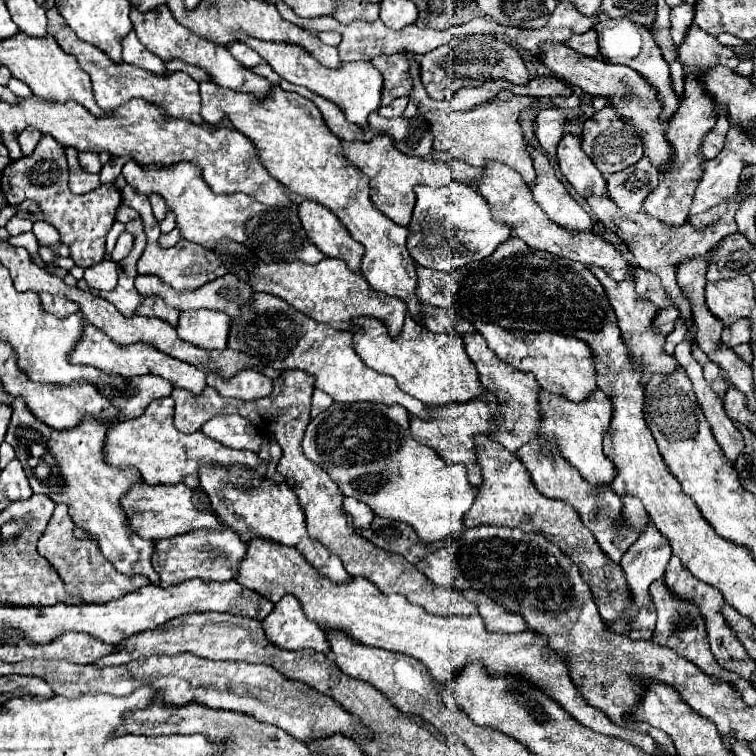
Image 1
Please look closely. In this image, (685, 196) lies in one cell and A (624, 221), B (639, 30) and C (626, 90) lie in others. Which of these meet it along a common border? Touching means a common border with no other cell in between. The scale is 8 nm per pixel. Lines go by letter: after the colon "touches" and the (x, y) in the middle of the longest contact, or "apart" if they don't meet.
A: touches (661, 221)
B: touches (674, 114)
C: touches (670, 148)

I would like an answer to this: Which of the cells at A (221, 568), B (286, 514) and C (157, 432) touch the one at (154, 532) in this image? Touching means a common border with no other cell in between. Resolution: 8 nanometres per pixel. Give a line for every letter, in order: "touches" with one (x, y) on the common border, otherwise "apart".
A: touches (189, 531)
B: touches (218, 517)
C: touches (169, 484)

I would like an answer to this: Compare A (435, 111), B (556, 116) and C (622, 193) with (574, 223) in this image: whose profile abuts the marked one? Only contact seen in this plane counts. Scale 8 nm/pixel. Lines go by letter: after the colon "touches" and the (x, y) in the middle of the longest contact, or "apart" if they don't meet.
A: touches (532, 166)
B: touches (546, 154)
C: apart

